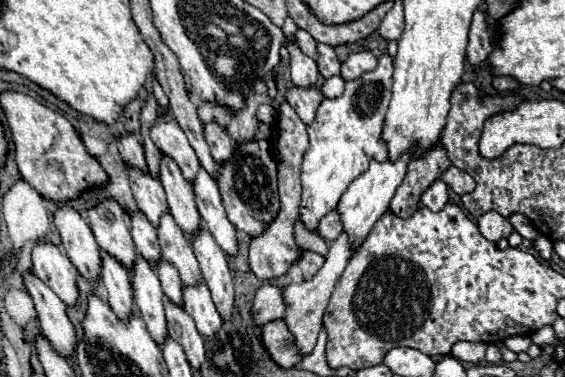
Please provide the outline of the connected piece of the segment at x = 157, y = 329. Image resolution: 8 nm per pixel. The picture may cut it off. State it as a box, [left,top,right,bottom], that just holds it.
[132,254,166,344]

